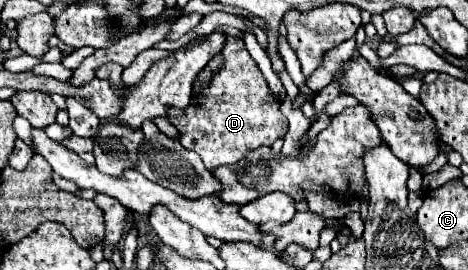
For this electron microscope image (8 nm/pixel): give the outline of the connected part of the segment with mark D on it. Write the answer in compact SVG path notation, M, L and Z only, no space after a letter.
M227 36L221 56L223 66L213 74L209 84L201 88L199 100L191 100L185 110L167 108L167 118L177 128L183 148L197 152L205 168L211 172L223 164L235 164L243 160L249 150L273 146L273 142L283 138L287 132L287 118L279 110L279 100L269 90L243 40Z

